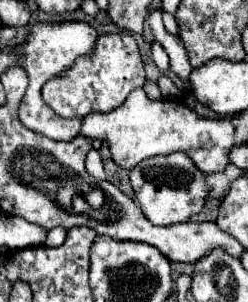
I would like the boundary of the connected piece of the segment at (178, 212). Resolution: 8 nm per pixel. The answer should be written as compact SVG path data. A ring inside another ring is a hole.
M176 151L176 155L158 155L152 159L144 159L130 171L130 183L134 187L134 199L140 203L146 219L152 219L154 225L176 225L188 221L192 215L200 213L208 195L210 185L206 183L206 175L184 155Z

